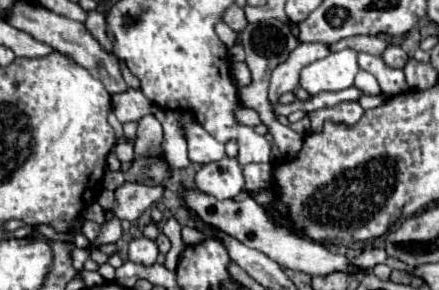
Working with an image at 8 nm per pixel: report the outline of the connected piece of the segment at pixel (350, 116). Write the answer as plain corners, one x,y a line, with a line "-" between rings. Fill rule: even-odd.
350,101
350,103
338,103
336,107
330,107
330,109
312,111
308,115
310,115
310,121
312,121
312,131
320,131
324,121
354,125
362,117
362,113
364,113
364,109
356,101

